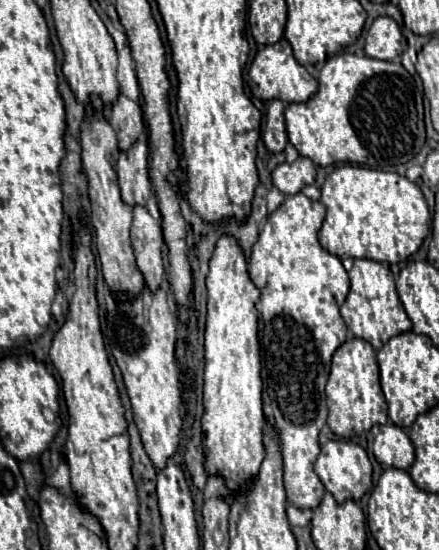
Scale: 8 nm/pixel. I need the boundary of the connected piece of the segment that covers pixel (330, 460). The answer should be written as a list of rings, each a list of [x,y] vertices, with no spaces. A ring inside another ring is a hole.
[[[329,440],[327,444],[321,446],[321,454],[315,462],[315,472],[321,478],[323,486],[327,492],[333,494],[333,498],[339,504],[345,504],[347,500],[359,502],[363,494],[367,494],[373,488],[373,478],[371,478],[371,462],[367,452],[353,442],[345,440]]]

